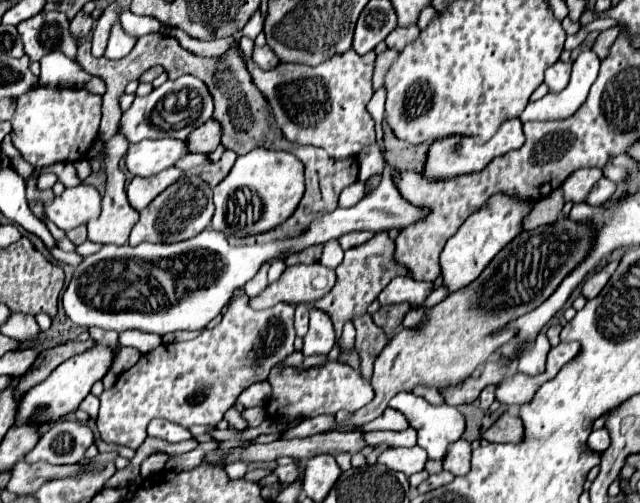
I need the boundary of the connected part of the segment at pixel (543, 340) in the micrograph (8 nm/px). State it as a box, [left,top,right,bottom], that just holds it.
[518,333,551,374]

